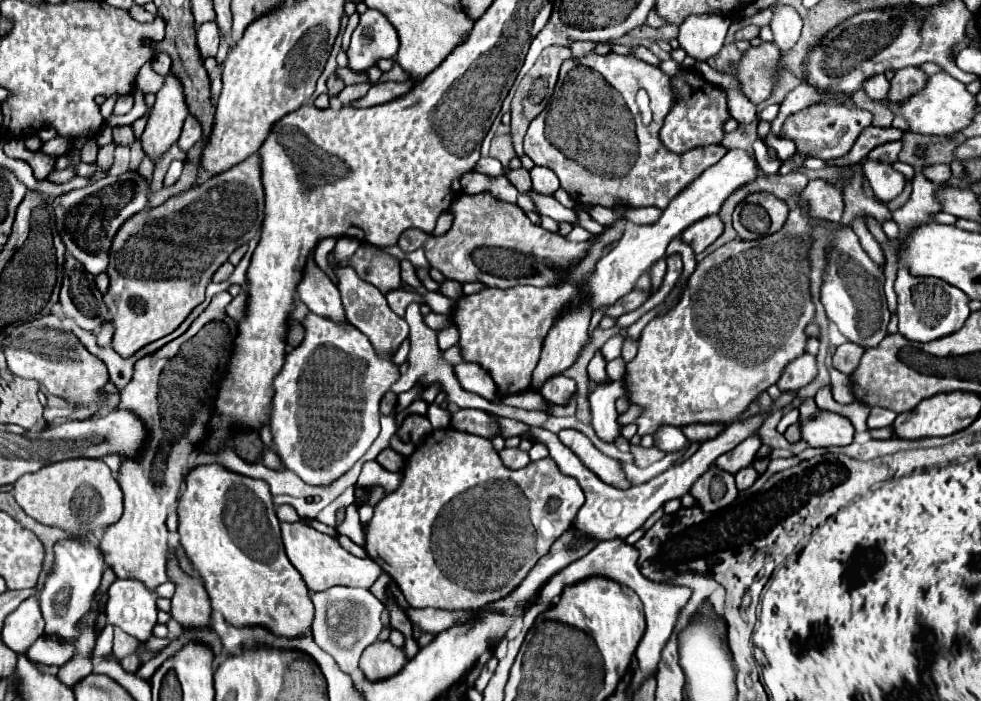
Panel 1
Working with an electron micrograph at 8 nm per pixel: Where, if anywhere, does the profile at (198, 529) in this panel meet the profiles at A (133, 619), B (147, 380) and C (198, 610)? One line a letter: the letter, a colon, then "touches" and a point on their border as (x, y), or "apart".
A: apart
B: touches (180, 491)
C: touches (207, 594)

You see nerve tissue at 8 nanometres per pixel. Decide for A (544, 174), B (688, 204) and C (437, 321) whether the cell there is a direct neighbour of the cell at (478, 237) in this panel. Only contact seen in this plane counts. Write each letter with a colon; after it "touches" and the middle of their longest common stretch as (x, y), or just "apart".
A: apart
B: touches (523, 284)
C: apart

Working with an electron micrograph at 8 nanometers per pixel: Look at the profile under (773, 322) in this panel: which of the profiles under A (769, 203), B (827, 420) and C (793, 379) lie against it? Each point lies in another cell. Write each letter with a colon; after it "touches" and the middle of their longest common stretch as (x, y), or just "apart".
A: touches (784, 222)
B: apart
C: touches (787, 365)

